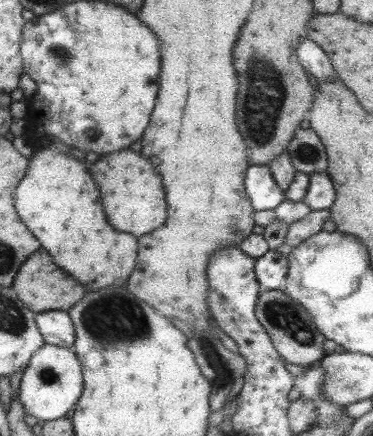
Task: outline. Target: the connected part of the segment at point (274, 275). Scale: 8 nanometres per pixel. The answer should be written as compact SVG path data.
M267 250L254 260L255 279L263 290L279 290L285 279L287 269L286 255L274 250Z

